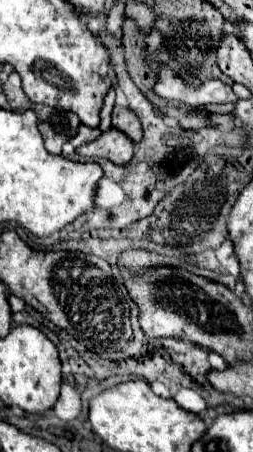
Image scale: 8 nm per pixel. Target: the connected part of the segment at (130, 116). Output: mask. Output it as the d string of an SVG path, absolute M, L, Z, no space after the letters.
M115 104L115 108L113 108L113 126L119 128L121 132L125 132L133 142L139 142L141 136L143 136L141 120L137 118L137 114L131 108Z

